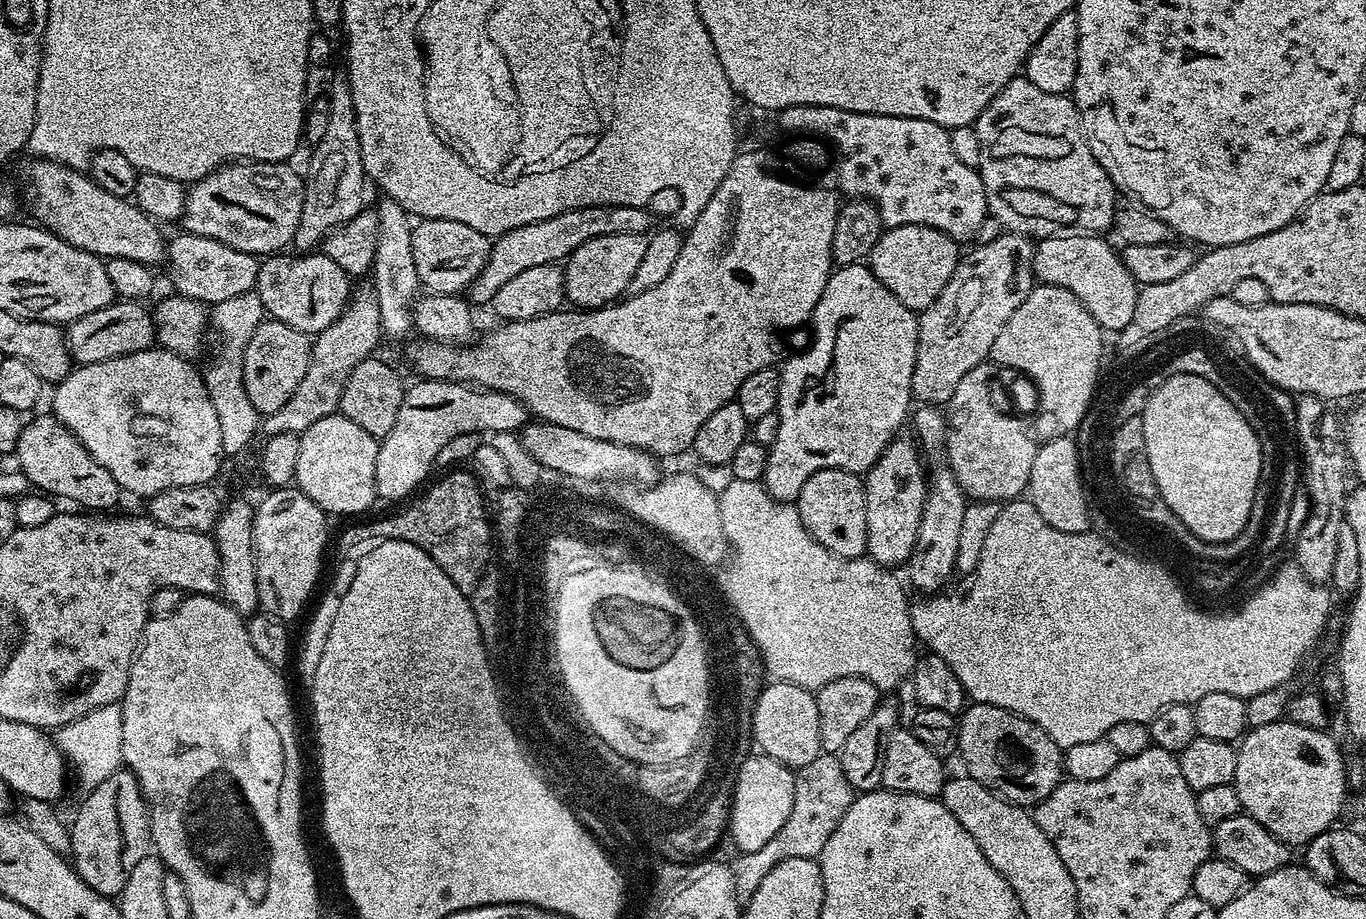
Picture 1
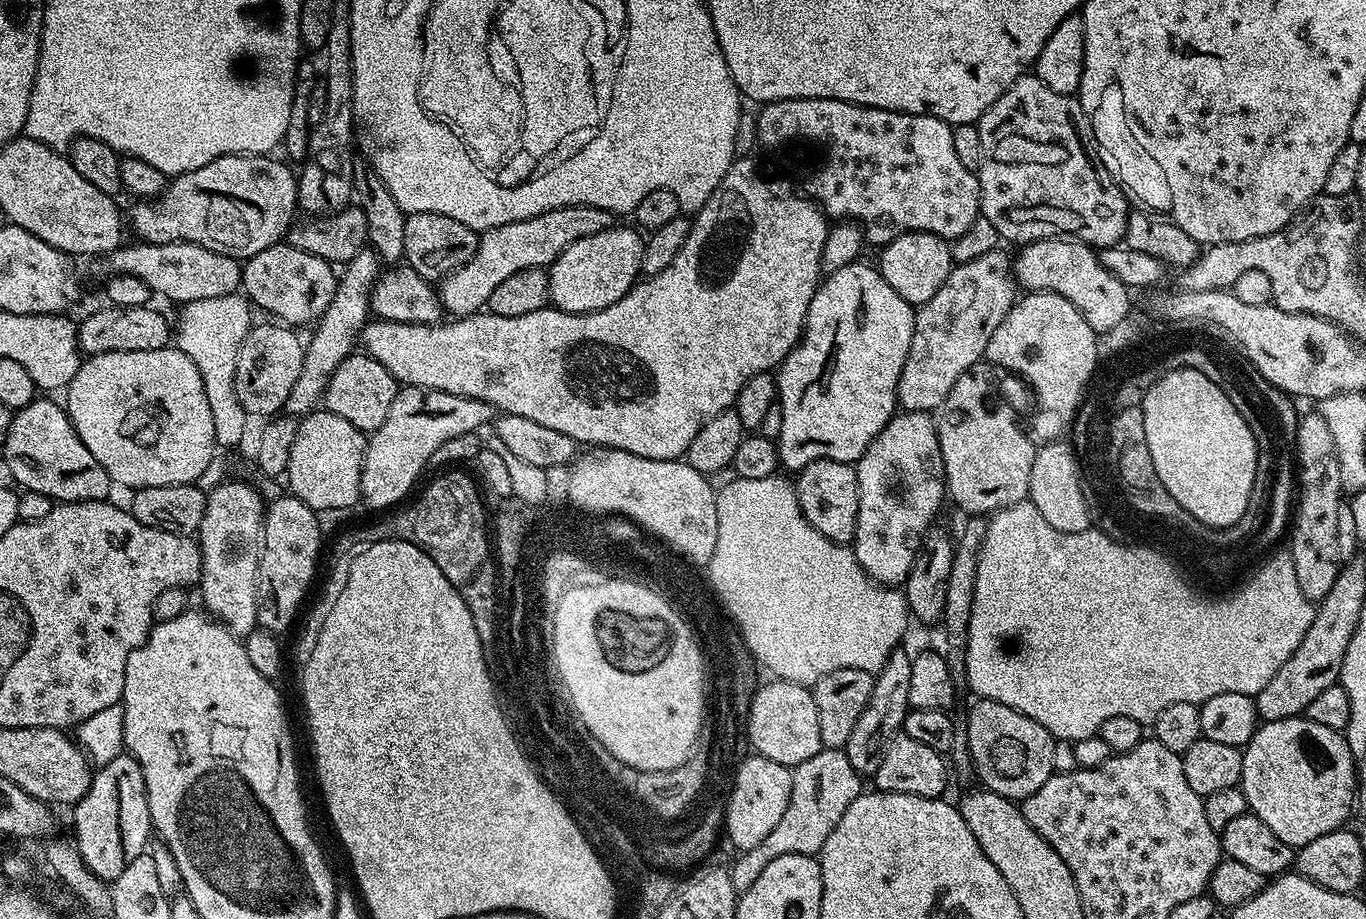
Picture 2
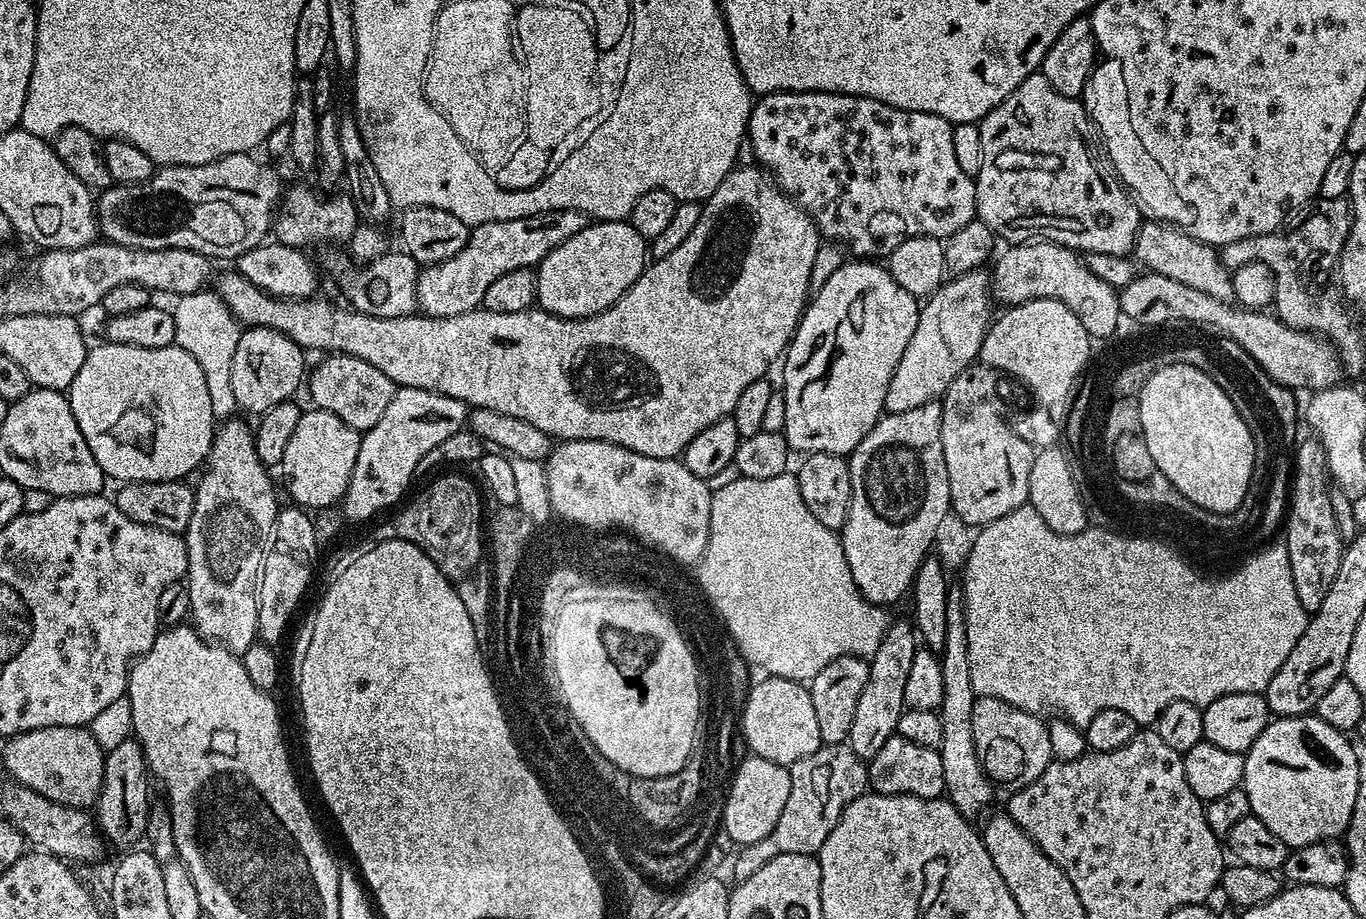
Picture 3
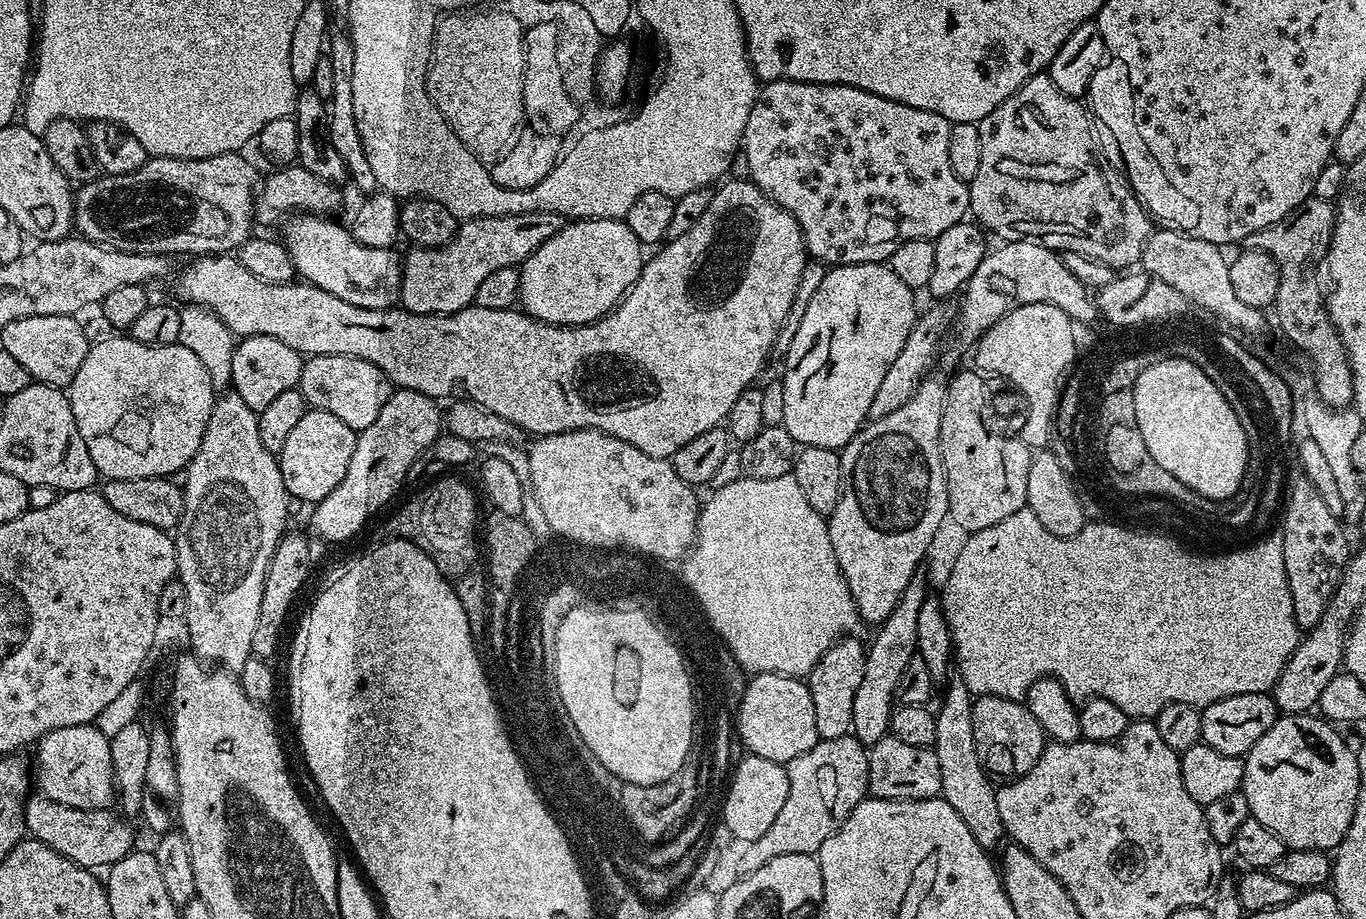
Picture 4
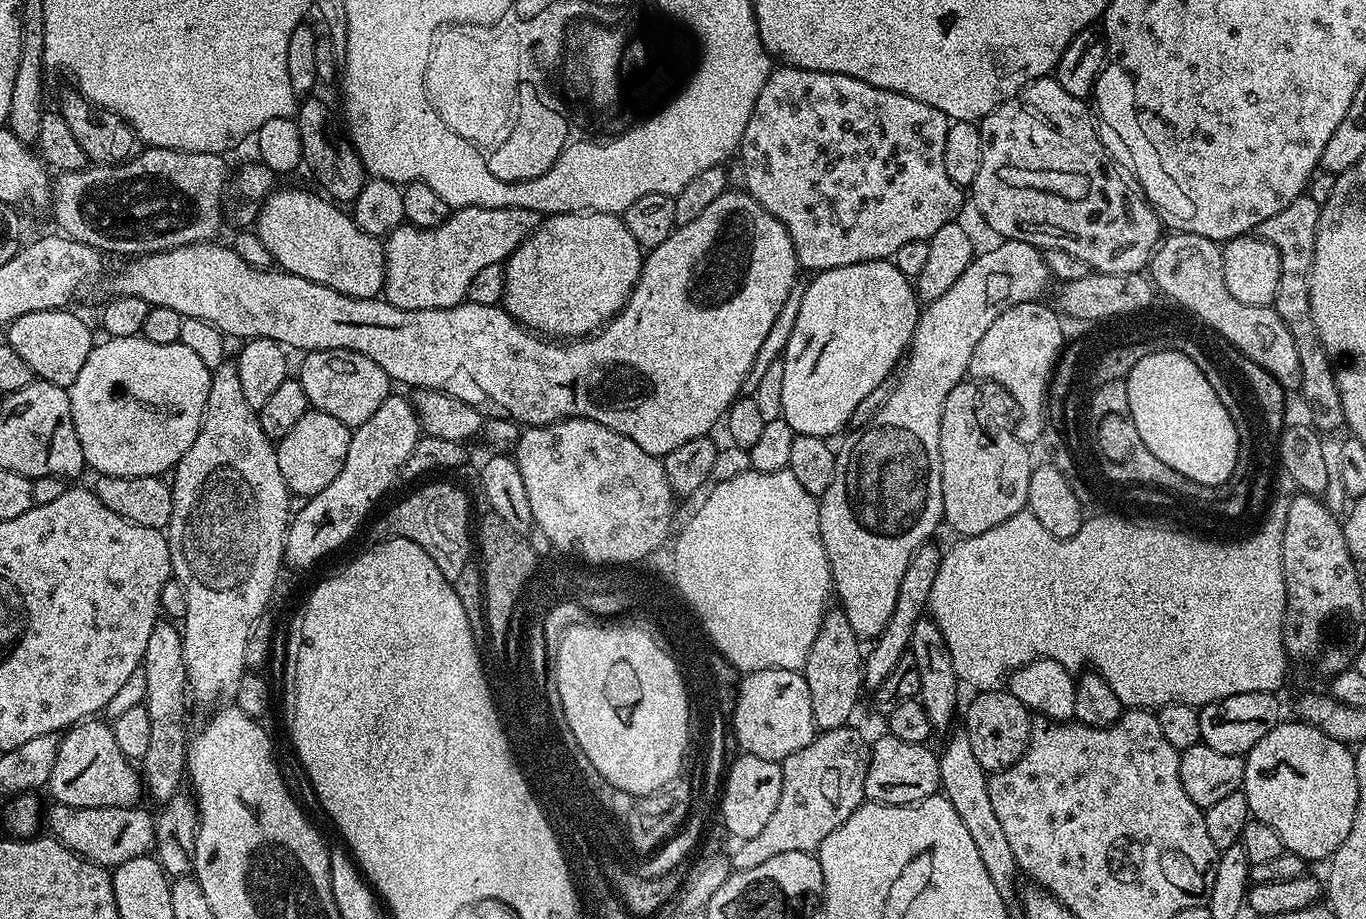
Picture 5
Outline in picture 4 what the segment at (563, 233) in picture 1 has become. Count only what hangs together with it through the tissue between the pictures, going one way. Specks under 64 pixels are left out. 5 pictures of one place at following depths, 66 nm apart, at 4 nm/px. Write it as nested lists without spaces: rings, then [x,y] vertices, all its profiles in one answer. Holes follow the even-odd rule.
[[[519,212],[505,216],[479,216],[463,221],[441,248],[413,247],[400,269],[399,307],[419,316],[448,316],[475,301],[478,286],[493,270],[523,264],[546,238],[558,234],[566,223],[556,212]]]

